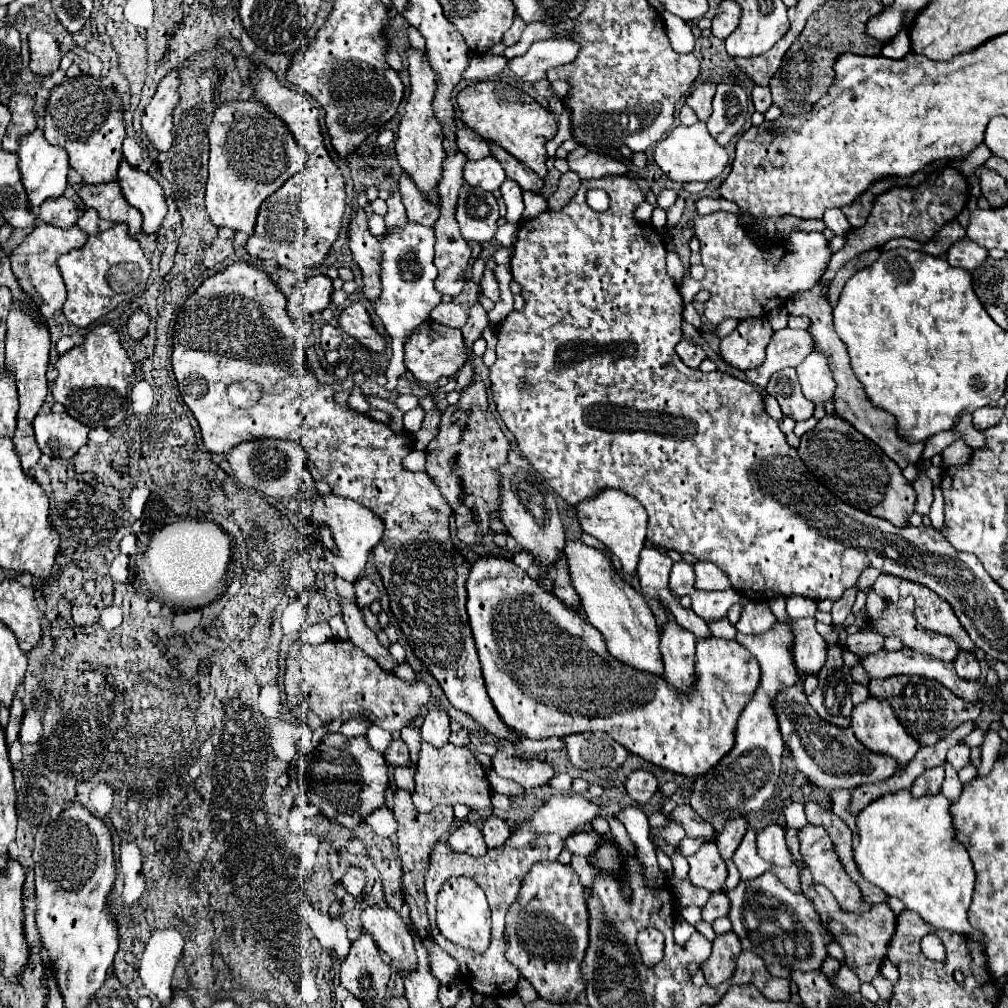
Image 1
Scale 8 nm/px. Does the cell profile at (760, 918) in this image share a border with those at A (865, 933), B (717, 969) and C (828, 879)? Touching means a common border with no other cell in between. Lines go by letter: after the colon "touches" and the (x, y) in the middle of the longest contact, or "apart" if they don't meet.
A: touches (819, 914)
B: touches (738, 939)
C: apart

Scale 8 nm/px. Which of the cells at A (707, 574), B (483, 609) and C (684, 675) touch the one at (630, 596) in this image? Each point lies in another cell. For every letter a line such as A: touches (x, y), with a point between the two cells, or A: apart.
A: apart
B: touches (612, 654)
C: touches (661, 655)

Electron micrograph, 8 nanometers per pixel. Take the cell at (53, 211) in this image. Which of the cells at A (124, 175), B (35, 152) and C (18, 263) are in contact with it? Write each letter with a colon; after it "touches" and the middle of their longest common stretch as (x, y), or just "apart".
A: apart
B: touches (48, 199)
C: touches (56, 226)

